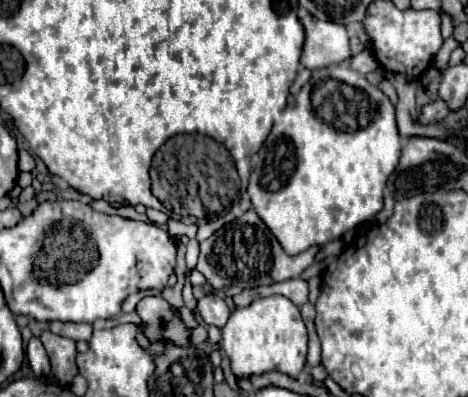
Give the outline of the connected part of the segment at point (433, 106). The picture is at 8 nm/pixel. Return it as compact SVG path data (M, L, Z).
M439 99L439 101L429 103L429 105L425 105L425 107L421 109L421 113L419 113L419 117L417 117L417 123L419 123L419 125L435 125L435 123L443 121L443 119L447 117L447 113L449 113L449 109L447 109L445 103Z

